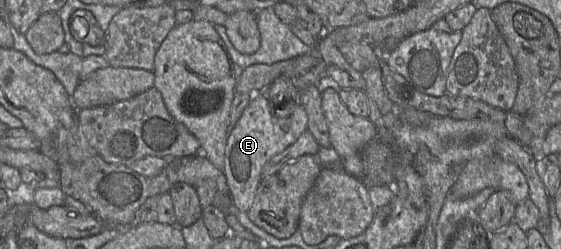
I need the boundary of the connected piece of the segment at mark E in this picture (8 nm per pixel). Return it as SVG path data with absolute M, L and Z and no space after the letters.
M264 92L254 93L234 128L229 132L225 149L224 174L233 206L247 212L262 180L266 163L293 144L307 130L308 116L300 102L296 102L289 117L277 117Z

